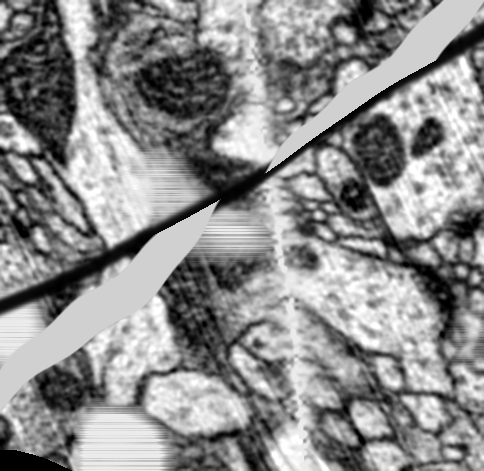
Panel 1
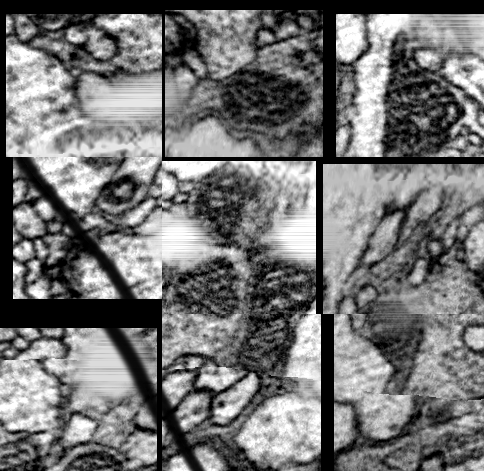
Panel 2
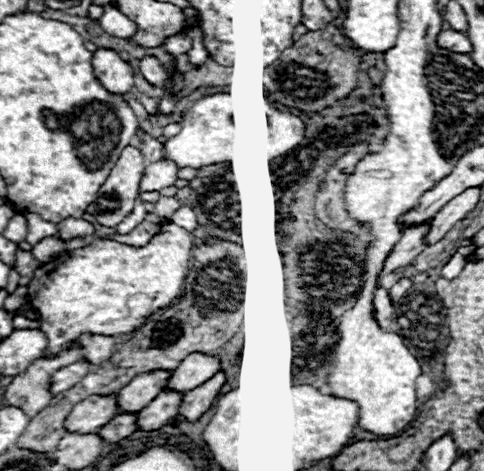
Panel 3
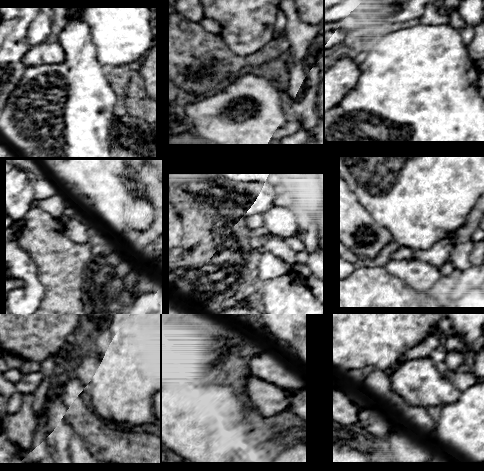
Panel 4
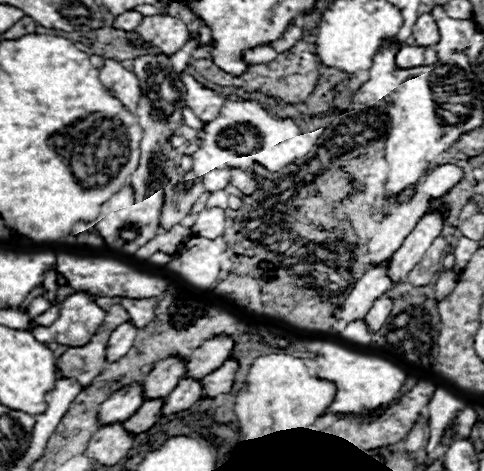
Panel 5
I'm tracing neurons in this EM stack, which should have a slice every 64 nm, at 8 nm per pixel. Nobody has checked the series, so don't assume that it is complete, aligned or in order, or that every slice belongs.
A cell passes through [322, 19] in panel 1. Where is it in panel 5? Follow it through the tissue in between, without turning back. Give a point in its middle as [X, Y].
[170, 36]

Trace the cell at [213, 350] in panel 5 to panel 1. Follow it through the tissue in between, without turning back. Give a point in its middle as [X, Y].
[262, 341]

